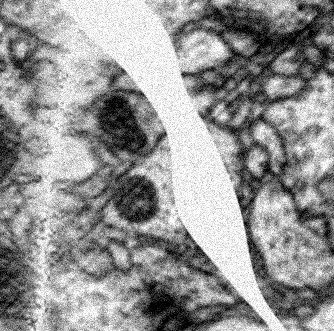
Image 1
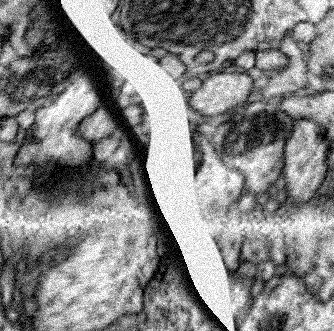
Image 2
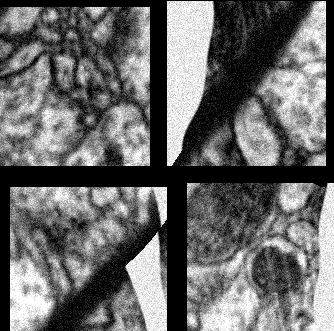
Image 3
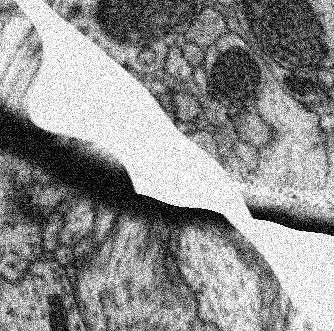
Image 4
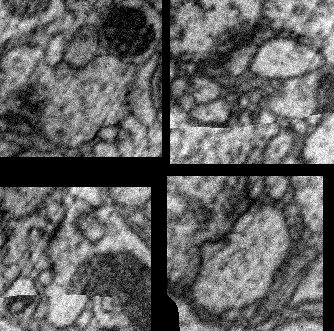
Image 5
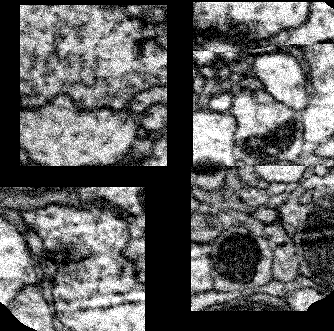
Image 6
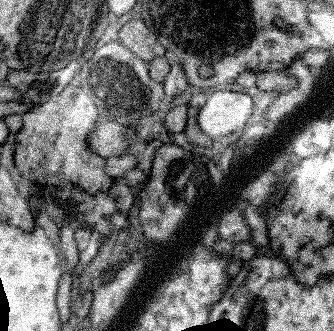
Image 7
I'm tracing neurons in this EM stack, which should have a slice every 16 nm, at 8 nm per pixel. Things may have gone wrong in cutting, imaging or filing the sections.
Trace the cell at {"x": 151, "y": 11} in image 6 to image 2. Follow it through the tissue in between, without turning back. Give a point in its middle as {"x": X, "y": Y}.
{"x": 266, "y": 270}

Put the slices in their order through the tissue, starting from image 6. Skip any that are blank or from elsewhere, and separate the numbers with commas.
6, 1, 5, 3, 7, 4, 2

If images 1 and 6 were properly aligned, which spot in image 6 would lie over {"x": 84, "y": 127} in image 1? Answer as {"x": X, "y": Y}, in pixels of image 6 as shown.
{"x": 293, "y": 158}

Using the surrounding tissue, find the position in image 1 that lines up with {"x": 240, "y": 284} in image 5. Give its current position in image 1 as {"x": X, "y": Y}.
{"x": 293, "y": 265}

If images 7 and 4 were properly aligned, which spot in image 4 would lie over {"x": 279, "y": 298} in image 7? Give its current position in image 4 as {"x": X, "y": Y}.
{"x": 40, "y": 295}

